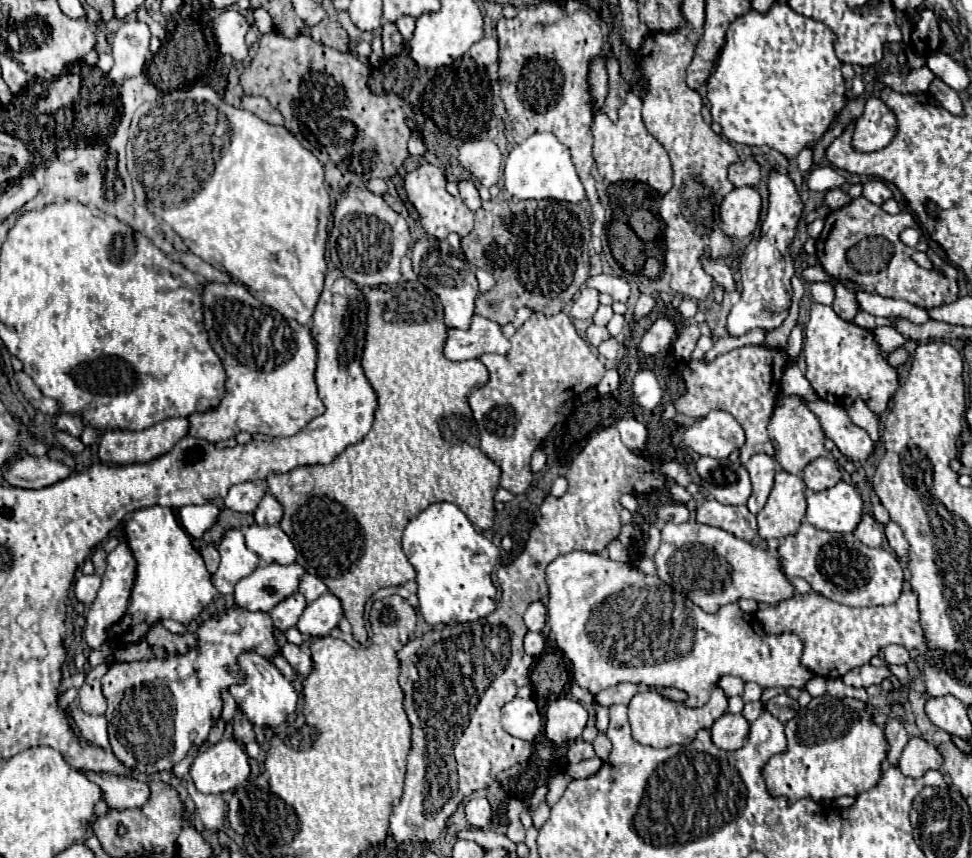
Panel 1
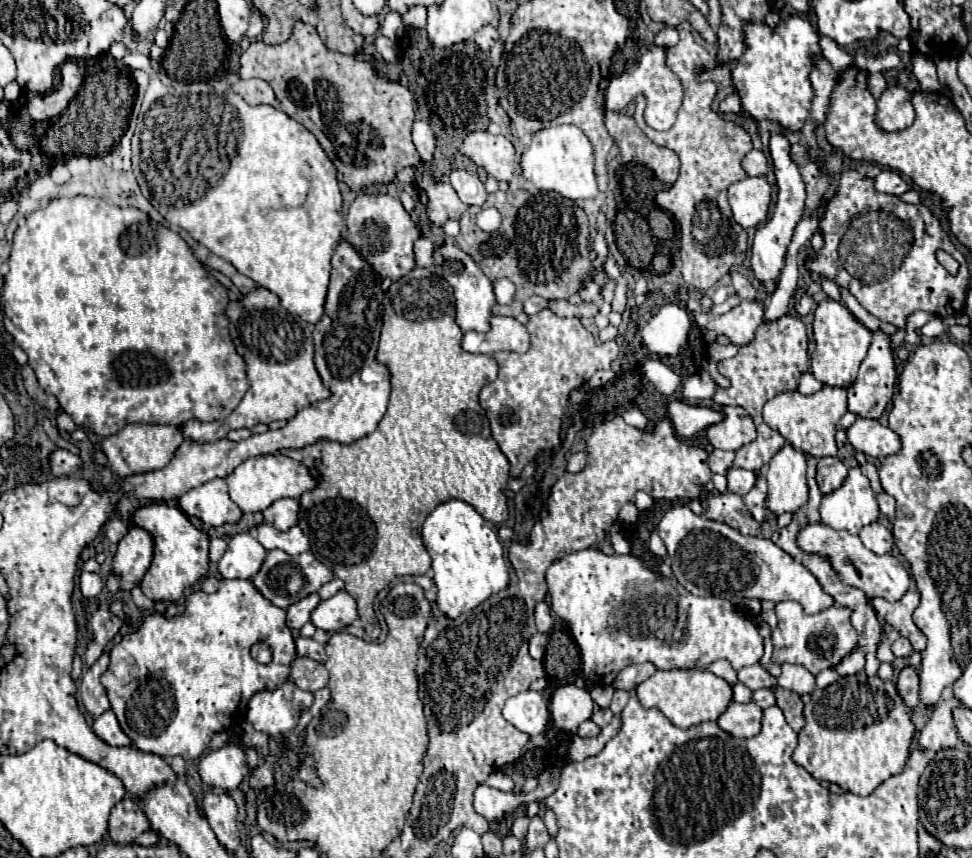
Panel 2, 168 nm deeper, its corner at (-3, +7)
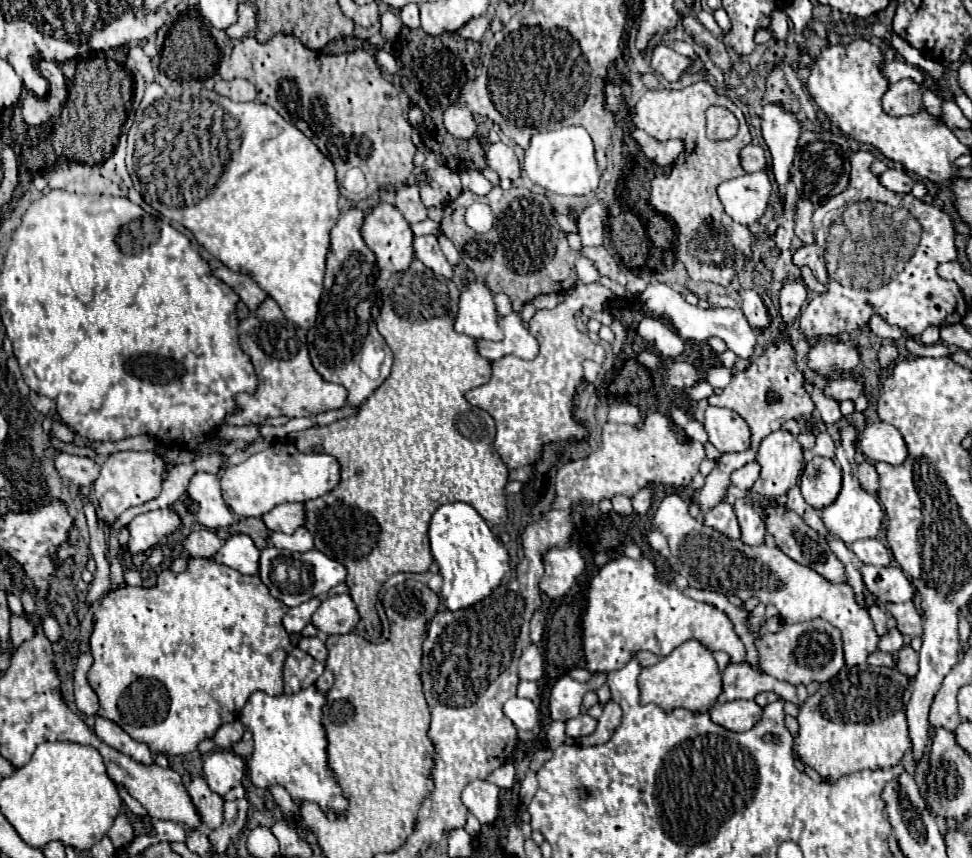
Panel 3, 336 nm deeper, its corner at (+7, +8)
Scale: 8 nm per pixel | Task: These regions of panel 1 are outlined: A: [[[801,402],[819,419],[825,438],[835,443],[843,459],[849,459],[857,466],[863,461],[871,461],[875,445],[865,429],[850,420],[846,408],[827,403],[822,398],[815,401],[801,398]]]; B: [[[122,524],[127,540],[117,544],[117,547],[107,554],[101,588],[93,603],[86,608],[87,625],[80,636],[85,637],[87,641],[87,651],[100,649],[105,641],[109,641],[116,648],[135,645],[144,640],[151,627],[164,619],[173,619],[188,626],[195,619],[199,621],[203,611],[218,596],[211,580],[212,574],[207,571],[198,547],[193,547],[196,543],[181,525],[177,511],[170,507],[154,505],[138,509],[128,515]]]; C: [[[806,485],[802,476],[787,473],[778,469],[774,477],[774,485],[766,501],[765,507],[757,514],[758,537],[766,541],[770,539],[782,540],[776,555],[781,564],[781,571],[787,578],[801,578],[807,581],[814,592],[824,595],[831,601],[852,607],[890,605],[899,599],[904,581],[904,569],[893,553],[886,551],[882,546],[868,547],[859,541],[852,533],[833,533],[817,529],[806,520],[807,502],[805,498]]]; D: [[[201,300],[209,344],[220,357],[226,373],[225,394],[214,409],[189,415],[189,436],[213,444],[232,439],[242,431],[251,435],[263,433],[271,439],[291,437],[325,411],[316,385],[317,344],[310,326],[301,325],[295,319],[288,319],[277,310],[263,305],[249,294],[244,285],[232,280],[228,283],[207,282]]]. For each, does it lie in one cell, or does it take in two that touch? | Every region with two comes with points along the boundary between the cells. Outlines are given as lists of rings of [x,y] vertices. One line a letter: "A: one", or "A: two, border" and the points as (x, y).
A: one
B: two, border (126, 541), (135, 561), (135, 578), (130, 588), (126, 609), (108, 627), (106, 640)
C: two, border (804, 520), (795, 533), (781, 539)
D: one

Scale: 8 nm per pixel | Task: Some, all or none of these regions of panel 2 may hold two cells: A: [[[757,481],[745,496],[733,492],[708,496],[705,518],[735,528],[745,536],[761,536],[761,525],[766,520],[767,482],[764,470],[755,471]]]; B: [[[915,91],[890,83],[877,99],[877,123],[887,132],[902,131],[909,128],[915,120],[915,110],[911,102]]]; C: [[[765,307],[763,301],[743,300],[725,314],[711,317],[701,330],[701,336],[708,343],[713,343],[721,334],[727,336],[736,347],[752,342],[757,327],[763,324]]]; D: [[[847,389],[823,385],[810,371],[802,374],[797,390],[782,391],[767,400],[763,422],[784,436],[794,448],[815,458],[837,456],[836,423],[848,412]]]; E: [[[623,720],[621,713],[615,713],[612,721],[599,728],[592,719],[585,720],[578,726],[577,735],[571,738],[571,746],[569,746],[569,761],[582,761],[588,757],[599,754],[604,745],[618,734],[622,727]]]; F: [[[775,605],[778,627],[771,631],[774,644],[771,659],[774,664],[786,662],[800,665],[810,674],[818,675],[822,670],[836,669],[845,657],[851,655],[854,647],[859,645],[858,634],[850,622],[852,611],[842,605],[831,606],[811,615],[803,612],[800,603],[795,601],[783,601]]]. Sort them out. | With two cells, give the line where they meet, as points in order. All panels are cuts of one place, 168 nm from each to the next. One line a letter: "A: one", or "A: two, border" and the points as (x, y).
A: two, border (743, 496), (743, 504), (749, 513), (761, 524)
B: one
C: one
D: two, border (823, 386), (817, 391), (808, 394), (796, 391)
E: two, border (601, 729), (595, 736), (582, 737), (576, 735)
F: one

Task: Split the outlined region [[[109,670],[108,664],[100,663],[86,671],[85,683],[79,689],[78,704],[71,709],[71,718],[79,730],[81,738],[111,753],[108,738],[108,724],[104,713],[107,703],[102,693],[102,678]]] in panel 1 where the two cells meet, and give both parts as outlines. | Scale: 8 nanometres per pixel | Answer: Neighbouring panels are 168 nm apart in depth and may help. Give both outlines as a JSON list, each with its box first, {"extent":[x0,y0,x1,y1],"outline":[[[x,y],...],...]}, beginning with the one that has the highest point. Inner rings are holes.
[{"extent":[78,663,108,716],"outline":[[[105,663],[87,669],[85,683],[79,689],[78,704],[85,713],[91,716],[104,716],[106,713],[107,703],[102,693],[101,681],[108,670],[108,664]]]},{"extent":[70,705,111,753],"outline":[[[75,705],[71,709],[70,715],[75,721],[81,738],[85,738],[91,745],[96,745],[105,752],[111,753],[105,716],[91,716],[85,713],[79,705]]]}]

